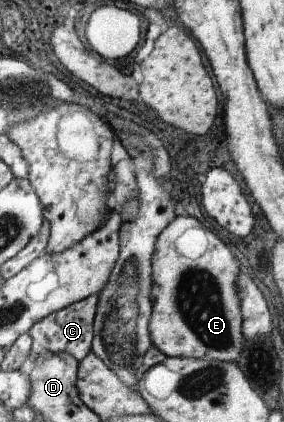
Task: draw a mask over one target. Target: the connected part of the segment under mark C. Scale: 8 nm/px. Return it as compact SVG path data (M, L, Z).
M92 294L81 302L73 303L65 307L64 310L47 315L40 322L36 323L30 329L33 342L28 361L36 362L36 359L44 357L48 353L59 354L62 352L73 355L80 361L91 350L94 337L93 321L95 320L98 302L99 294Z

